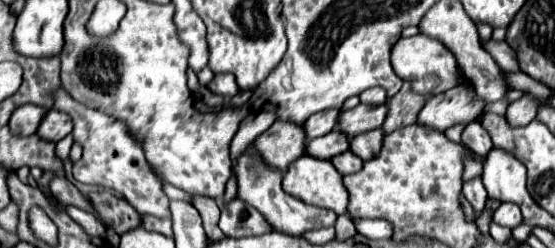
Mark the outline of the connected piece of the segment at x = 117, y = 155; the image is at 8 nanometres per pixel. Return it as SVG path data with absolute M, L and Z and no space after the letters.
M65 89L53 91L53 109L71 115L75 129L73 139L83 145L83 157L73 163L73 177L87 185L99 185L105 189L119 191L141 215L155 215L155 217L169 217L169 199L163 193L163 185L153 171L149 171L149 163L139 147L137 139L127 131L125 123L113 119L101 111L89 109L75 99L71 99Z

